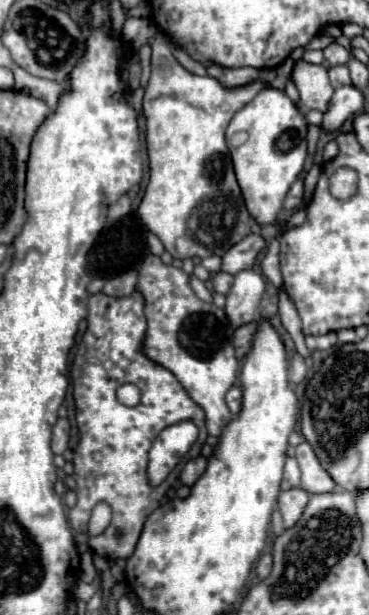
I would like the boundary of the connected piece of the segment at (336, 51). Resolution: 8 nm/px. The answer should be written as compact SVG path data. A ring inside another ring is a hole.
M339 44L327 46L327 48L323 50L323 54L325 54L323 66L325 66L327 70L333 68L333 66L339 66L339 64L347 64L347 62L349 62L349 52L347 52L343 46L339 46Z

